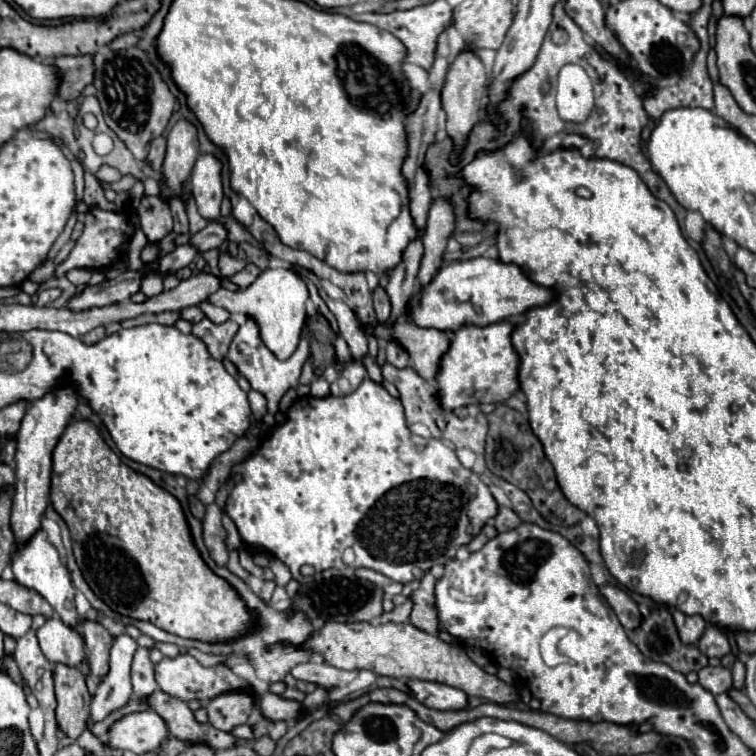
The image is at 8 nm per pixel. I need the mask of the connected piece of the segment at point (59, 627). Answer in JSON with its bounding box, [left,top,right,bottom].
[37,615,87,667]

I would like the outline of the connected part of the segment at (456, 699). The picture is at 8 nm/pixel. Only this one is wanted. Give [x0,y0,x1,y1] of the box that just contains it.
[407,681,467,711]

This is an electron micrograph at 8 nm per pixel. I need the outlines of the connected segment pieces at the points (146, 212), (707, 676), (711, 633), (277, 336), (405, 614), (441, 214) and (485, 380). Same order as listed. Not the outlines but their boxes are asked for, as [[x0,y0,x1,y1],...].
[[139,195,173,243],[697,667,733,695],[697,625,731,659],[209,269,309,361],[379,599,413,623],[417,197,455,285],[437,321,519,409]]

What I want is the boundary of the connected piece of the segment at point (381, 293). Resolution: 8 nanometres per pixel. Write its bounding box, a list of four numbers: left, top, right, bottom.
[373,287,391,325]

